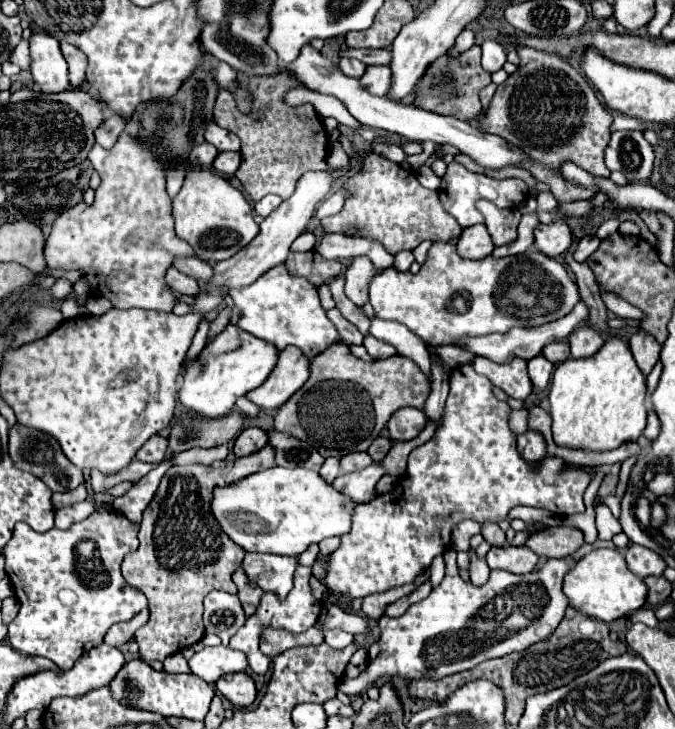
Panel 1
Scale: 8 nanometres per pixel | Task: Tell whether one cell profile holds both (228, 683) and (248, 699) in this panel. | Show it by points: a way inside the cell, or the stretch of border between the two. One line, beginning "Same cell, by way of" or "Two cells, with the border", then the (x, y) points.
Same cell, by way of (241, 699)

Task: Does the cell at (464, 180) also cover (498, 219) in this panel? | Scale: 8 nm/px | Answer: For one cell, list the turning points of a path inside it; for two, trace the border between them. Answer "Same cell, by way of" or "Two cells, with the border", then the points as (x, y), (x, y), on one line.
Two cells, with the border (484, 224), (483, 213), (480, 213), (478, 208), (481, 200), (489, 201), (489, 204), (494, 204), (500, 209), (518, 209)

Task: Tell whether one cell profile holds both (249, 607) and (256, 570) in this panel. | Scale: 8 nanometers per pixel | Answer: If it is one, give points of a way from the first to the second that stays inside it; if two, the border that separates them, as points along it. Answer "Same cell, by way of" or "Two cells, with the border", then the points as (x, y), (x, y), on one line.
Two cells, with the border (241, 567), (248, 576), (248, 579), (265, 592)

